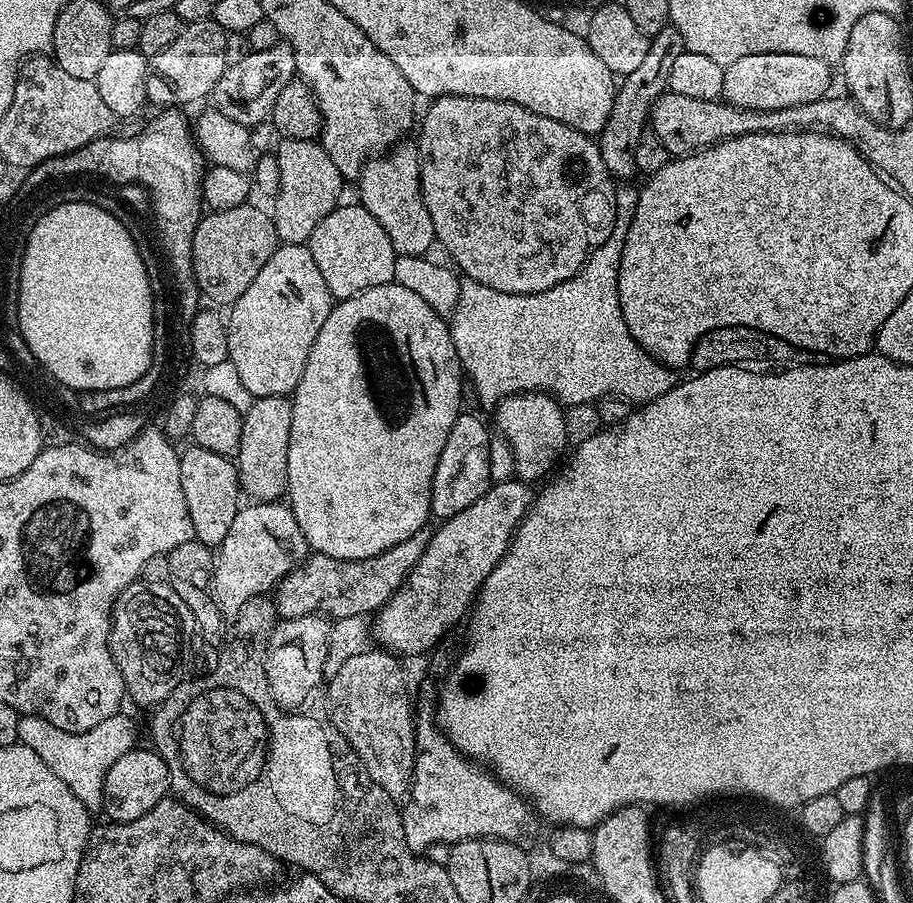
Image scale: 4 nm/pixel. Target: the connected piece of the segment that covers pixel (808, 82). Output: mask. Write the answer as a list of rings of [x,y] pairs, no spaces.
[[[746,54],[738,62],[727,65],[722,78],[723,103],[736,108],[773,112],[818,102],[829,95],[833,65],[822,58],[806,58],[806,54]]]

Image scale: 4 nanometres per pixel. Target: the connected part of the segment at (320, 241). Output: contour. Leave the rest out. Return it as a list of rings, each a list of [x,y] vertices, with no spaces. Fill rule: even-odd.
[[[344,202],[326,214],[326,218],[314,226],[314,234],[310,234],[306,246],[326,281],[333,301],[348,300],[374,286],[394,281],[394,262],[397,258],[394,246],[390,238],[386,238],[386,230],[378,226],[378,218],[374,218],[374,214],[367,212],[359,203]]]

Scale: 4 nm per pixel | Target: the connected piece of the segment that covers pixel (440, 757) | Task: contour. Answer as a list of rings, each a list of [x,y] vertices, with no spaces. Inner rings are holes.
[[[428,720],[415,721],[412,804],[405,803],[400,813],[406,846],[414,853],[424,854],[435,844],[451,846],[463,840],[505,840],[519,848],[531,849],[542,825],[536,809],[521,793],[496,779],[489,769],[461,756],[439,727]]]

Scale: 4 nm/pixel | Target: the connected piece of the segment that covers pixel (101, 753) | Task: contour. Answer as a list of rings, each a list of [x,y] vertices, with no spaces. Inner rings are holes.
[[[119,711],[97,726],[86,732],[70,732],[61,730],[58,726],[51,725],[46,718],[38,718],[37,715],[21,716],[18,734],[19,743],[34,750],[66,786],[72,788],[73,794],[89,810],[100,810],[104,807],[104,783],[106,774],[122,754],[129,752],[135,744],[138,725],[133,717],[126,712]]]

